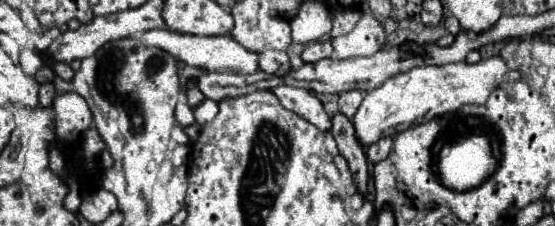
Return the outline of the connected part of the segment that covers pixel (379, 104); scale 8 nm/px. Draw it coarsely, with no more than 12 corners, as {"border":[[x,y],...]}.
{"border":[[422,65],[366,93],[356,137],[372,145],[466,103],[508,67]]}

